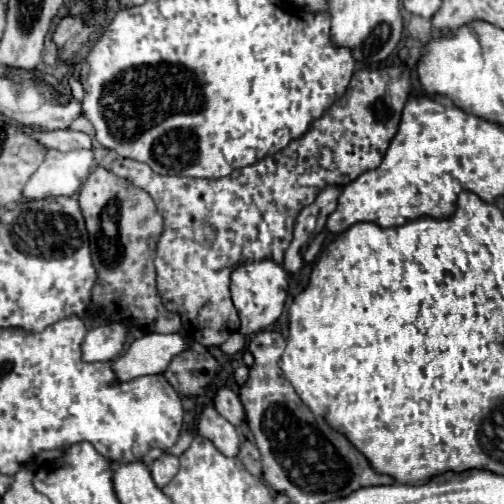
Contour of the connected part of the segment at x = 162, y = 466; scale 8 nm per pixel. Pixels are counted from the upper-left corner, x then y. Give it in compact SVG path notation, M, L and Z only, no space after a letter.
M162 454L152 466L150 466L150 472L152 472L152 478L156 482L158 488L164 488L178 472L178 458L172 456L172 454Z

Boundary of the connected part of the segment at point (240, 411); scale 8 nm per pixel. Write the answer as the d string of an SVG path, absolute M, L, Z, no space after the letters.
M222 388L218 390L216 398L214 398L214 406L218 410L220 416L224 416L230 424L240 426L244 422L244 406L240 402L240 398L230 390L230 388Z

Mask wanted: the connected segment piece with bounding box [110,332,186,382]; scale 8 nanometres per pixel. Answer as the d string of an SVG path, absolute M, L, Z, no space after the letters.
M144 334L132 342L124 356L112 360L116 382L128 382L144 374L162 374L170 360L186 348L180 334Z

